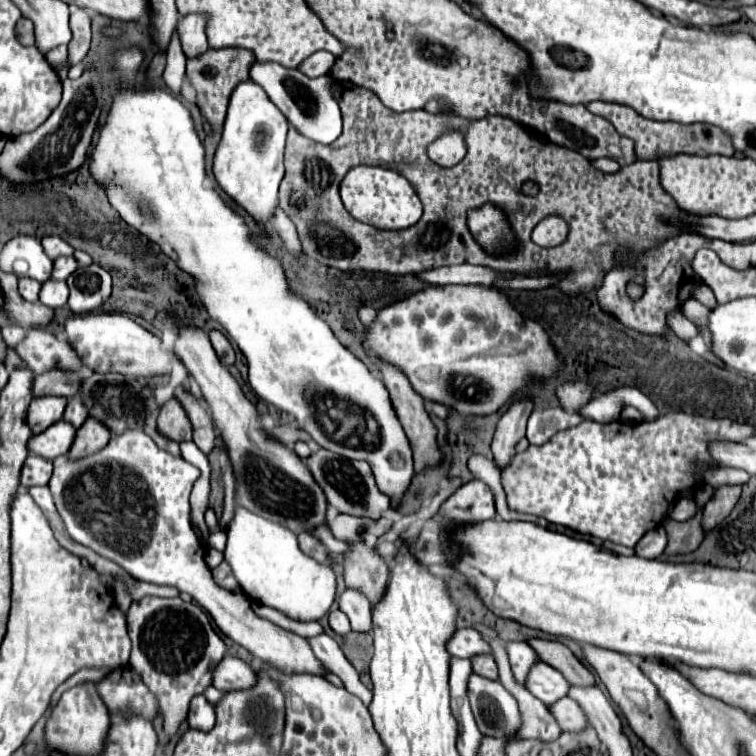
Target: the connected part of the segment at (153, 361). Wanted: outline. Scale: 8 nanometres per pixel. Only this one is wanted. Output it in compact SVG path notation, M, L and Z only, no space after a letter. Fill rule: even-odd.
M117 312L79 314L65 322L65 332L73 348L93 372L117 372L123 376L157 376L169 374L177 356L163 348L159 336L145 330L129 316Z

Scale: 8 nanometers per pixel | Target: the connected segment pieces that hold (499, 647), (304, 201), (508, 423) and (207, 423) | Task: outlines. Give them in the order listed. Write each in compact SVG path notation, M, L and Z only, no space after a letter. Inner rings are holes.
M473 624L473 628L481 634L485 634L485 638L489 638L489 642L493 642L493 658L495 658L497 668L499 668L499 682L513 694L513 698L519 704L521 730L517 730L517 740L525 740L525 738L555 740L561 734L559 724L555 722L555 718L551 716L547 706L541 700L537 700L529 690L525 690L525 686L521 686L513 678L509 658L507 658L505 646L499 640L499 634L485 624Z
M335 82L333 84L333 98L337 98L337 104L341 106L343 116L343 132L333 144L315 144L309 138L303 138L303 134L297 134L293 126L289 126L287 144L285 144L285 176L279 186L279 206L289 216L289 220L295 224L303 252L325 264L339 270L371 270L371 272L389 272L389 274L415 274L439 266L453 266L453 264L475 264L475 266L487 266L497 272L509 272L509 274L531 274L547 270L549 276L557 276L561 272L567 272L563 280L553 284L553 288L561 290L563 294L581 294L581 290L597 290L601 284L601 278L605 278L605 270L609 266L615 266L615 262L629 260L633 262L633 254L643 254L645 250L653 250L653 246L659 246L665 238L673 238L673 234L693 234L689 228L677 228L671 224L671 218L683 220L689 216L687 210L681 210L673 198L663 190L659 182L659 162L647 160L647 162L633 162L629 166L623 166L615 174L605 174L597 170L591 160L577 154L575 150L565 150L543 134L529 132L521 124L513 122L505 116L489 116L479 118L477 122L465 122L465 118L441 118L439 114L429 114L425 110L413 110L413 112L393 112L381 104L381 100L361 86ZM445 126L453 126L453 130L461 130L465 134L467 154L465 158L451 168L437 166L433 160L427 158L427 146L429 142L437 140L437 134L445 134ZM369 164L369 166L381 166L389 170L401 172L417 190L417 196L423 200L423 216L421 220L405 230L387 232L373 226L367 226L363 222L357 222L343 206L339 198L339 184L349 168ZM525 182L535 182L539 186L539 192L535 196L525 196L521 192L521 186ZM485 202L493 202L499 208L503 208L511 220L511 226L519 240L523 242L517 256L489 256L471 236L467 228L467 210L481 206ZM559 214L565 216L569 224L569 238L557 246L557 248L541 248L531 242L531 232L535 224L549 216ZM605 214L611 214L607 228L601 224L601 218Z
M531 400L513 402L497 422L491 448L493 448L493 460L499 466L499 470L503 470L503 466L507 466L513 460L515 444L525 436L525 424L531 410L533 410Z
M185 386L175 388L175 398L181 402L181 406L185 406L185 412L189 414L193 426L193 442L201 452L209 454L215 446L215 428L205 404L197 398L195 392L187 390Z

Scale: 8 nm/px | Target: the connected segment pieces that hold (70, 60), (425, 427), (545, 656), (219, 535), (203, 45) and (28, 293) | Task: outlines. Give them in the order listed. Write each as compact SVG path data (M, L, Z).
M77 8L71 14L71 32L73 38L69 42L69 54L67 54L67 64L73 66L77 62L81 62L91 46L91 18L87 14L87 10Z
M381 362L377 364L379 372L381 372L381 378L383 378L383 384L387 386L389 394L391 394L391 402L393 402L393 408L397 412L397 418L411 442L411 448L413 448L413 458L415 458L415 472L423 472L427 466L439 466L443 462L443 452L439 450L437 446L437 428L435 424L431 422L429 414L425 412L425 406L423 406L423 398L411 388L409 380L405 378L405 374L401 370L395 370L393 366Z
M531 638L527 640L527 644L535 650L535 654L547 662L549 666L553 666L555 670L559 670L565 678L569 678L571 684L577 686L591 686L595 684L593 674L587 670L585 664L581 664L573 652L555 640L543 640L543 638Z
M217 530L217 532L211 532L209 535L209 547L214 548L220 552L223 552L226 547L227 535L223 530Z
M189 14L181 18L181 22L177 24L177 34L179 34L181 50L187 58L197 58L201 52L209 50L205 36L205 16Z
M19 278L19 294L29 300L29 302L37 302L39 300L39 292L41 292L41 284L37 280L31 278Z

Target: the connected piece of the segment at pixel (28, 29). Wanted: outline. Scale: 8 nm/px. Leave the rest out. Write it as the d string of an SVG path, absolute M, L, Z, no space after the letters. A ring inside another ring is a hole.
M21 18L15 26L15 34L17 34L17 40L23 44L23 46L33 46L35 44L35 36L33 36L33 22L29 18Z

